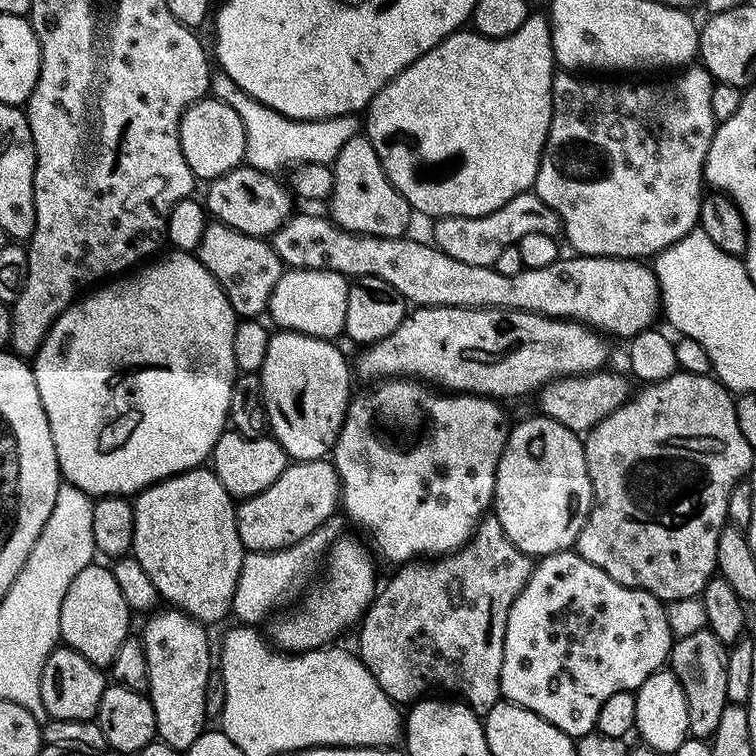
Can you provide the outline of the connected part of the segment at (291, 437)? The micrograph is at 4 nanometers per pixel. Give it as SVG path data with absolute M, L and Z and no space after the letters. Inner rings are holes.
M280 330L270 335L266 362L262 362L258 373L264 409L268 415L268 432L293 461L325 459L335 449L340 427L346 423L346 417L349 415L348 391L352 388L354 376L350 371L350 360L347 360L336 346L333 341L303 336L301 332Z

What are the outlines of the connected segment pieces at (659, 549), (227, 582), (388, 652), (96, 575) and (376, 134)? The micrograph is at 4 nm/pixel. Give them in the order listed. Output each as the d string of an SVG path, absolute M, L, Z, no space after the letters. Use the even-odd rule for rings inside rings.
M677 370L670 378L657 384L644 384L641 389L641 392L639 389L626 403L618 406L614 414L602 418L602 422L595 424L583 437L586 466L592 483L592 508L588 512L588 522L582 526L578 534L574 548L582 558L586 558L586 562L594 562L594 566L606 570L606 574L610 574L614 582L646 590L662 602L699 597L708 579L717 571L716 547L721 532L728 524L730 490L734 490L734 486L747 477L744 475L752 468L754 450L746 442L746 438L742 438L742 430L738 430L733 393L711 375L699 376Z
M201 466L191 468L188 472L179 472L177 476L171 476L165 480L160 480L157 484L152 484L143 492L139 493L134 500L134 542L132 543L131 555L135 556L136 561L150 574L150 582L153 589L161 601L169 600L173 609L184 612L187 616L192 616L199 620L205 626L213 626L225 615L226 617L232 611L232 599L234 590L238 586L238 578L242 574L242 562L246 555L246 550L242 546L242 538L238 538L238 522L236 521L236 504L234 498L218 482L218 478L213 474L211 467Z
M494 514L485 515L480 525L476 527L476 533L472 535L471 540L456 552L450 552L448 555L439 558L420 558L415 562L401 564L393 571L396 573L393 574L392 581L385 588L383 585L377 591L375 598L368 605L358 625L358 631L360 631L358 655L360 660L366 666L366 670L370 670L370 674L374 674L374 682L378 682L378 686L382 686L384 693L391 700L395 700L397 705L411 705L413 702L435 693L432 692L435 688L445 688L448 691L445 693L459 698L473 712L483 714L490 711L502 699L500 695L500 675L502 674L504 639L506 638L506 618L510 614L510 606L514 606L514 598L518 598L522 586L526 586L533 567L533 557L527 556L522 550L518 550L518 546L514 546L510 542L510 538L506 538L506 530L502 530L502 522L498 522L498 518Z
M93 562L84 567L74 582L70 582L66 598L62 598L60 640L67 647L78 650L78 654L91 664L111 665L114 654L118 654L122 642L130 635L128 616L130 610L126 606L126 598L122 598L122 589L118 587L118 582L114 582L111 567L103 568L99 562Z
M530 14L526 22L514 34L492 40L489 36L481 36L475 30L461 30L454 32L438 46L434 46L422 58L418 58L406 70L399 72L391 82L370 101L366 109L366 135L368 140L378 150L378 158L382 162L382 170L390 178L390 182L406 198L412 207L413 213L431 218L442 216L485 216L510 202L518 194L529 191L536 183L540 155L544 149L544 140L550 130L552 117L552 77L554 75L554 61L552 58L552 25L549 24L547 15Z

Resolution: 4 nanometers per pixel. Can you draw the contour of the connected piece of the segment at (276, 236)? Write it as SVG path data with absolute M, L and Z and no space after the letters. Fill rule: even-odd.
M293 214L278 229L273 232L270 237L272 249L278 254L278 258L288 268L305 268L306 270L326 270L327 272L337 272L349 278L358 276L373 276L374 278L382 278L382 282L390 282L390 286L394 286L394 290L398 290L398 294L402 294L405 301L412 306L423 306L426 308L506 308L518 312L538 312L541 316L551 316L562 320L578 320L581 324L587 324L589 328L595 328L601 334L612 336L624 336L623 338L631 338L637 336L642 330L653 327L657 323L658 313L662 308L660 298L660 283L656 281L655 271L651 267L648 268L647 263L640 260L618 260L615 256L581 256L579 254L569 255L567 258L561 258L553 262L550 266L542 266L541 268L525 268L523 272L514 274L498 274L498 270L493 266L483 268L482 266L466 266L466 262L458 262L454 258L450 258L445 252L441 252L439 248L431 243L423 244L420 240L408 240L404 236L395 236L394 238L382 238L381 236L360 236L357 232L347 232L342 230L337 224L333 224L327 215L324 216L299 216Z

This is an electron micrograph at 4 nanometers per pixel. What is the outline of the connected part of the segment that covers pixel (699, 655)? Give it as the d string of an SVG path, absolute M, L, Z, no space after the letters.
M703 630L677 639L672 645L672 653L668 655L667 667L678 678L682 694L686 694L688 731L693 737L711 738L718 730L722 710L729 704L726 694L725 652L725 645L720 644L712 632Z

